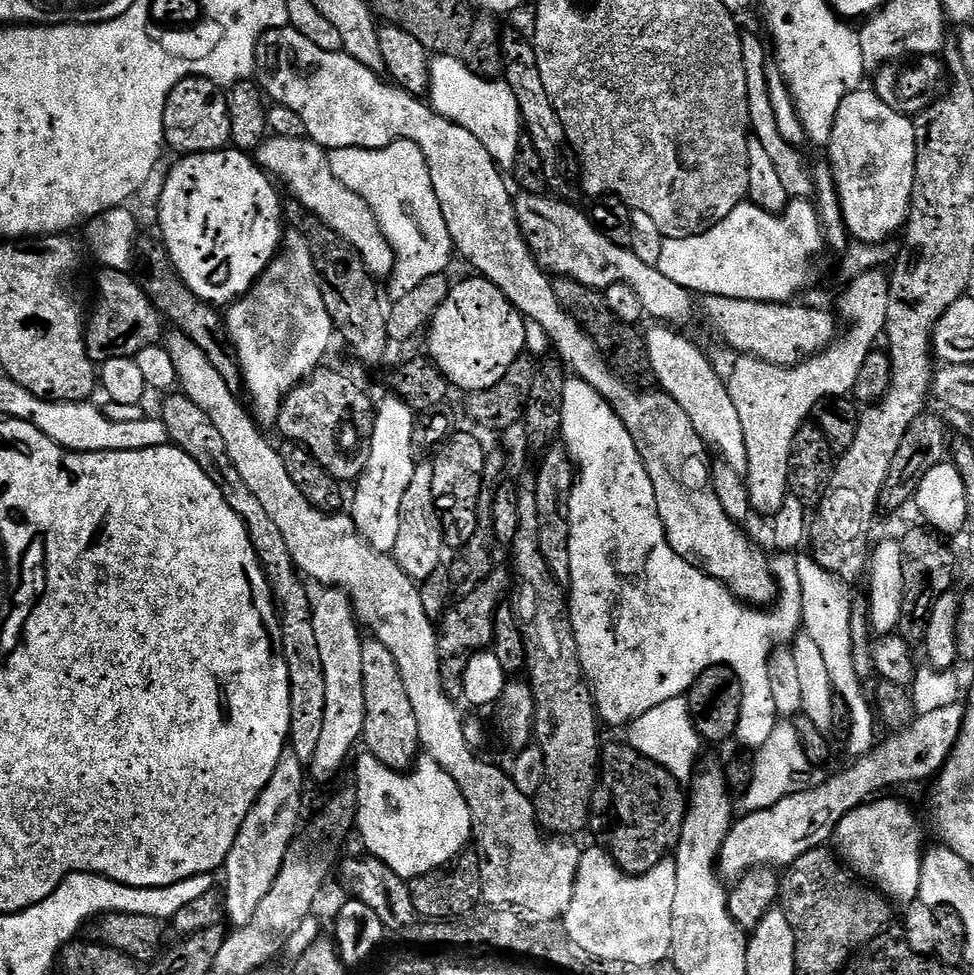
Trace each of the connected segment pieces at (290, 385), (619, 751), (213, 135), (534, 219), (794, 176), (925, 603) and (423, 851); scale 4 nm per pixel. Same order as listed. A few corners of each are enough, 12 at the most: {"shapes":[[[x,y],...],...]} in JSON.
{"shapes":[[[303,232],[248,293],[228,333],[261,429],[334,340]],[[605,743],[591,831],[640,876],[680,843],[681,785]],[[188,76],[166,98],[164,142],[181,157],[229,147],[215,79]],[[521,191],[537,263],[601,290],[627,284],[645,317],[691,322],[697,297],[610,242],[572,202]],[[741,35],[751,135],[789,197],[811,197],[813,177],[770,106],[764,48]],[[935,531],[900,540],[898,635],[923,645],[934,602],[953,587],[956,556]],[[427,754],[356,760],[367,855],[412,880],[470,844],[466,798]]]}

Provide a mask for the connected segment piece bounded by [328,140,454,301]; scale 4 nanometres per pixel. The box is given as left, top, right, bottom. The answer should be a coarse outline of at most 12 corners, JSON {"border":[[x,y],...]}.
{"border":[[418,145],[333,148],[374,210],[393,301],[443,276],[452,238]]}

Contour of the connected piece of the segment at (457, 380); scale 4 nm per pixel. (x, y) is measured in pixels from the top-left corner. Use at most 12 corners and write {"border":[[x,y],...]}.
{"border":[[479,274],[448,289],[427,355],[464,394],[526,352],[525,317]]}

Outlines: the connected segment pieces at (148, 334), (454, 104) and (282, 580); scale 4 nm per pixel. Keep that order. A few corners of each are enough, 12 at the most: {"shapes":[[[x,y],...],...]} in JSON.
{"shapes":[[[128,272],[96,276],[86,320],[99,366],[161,343],[162,313]],[[458,58],[430,64],[430,105],[501,170],[518,154],[518,98]],[[168,394],[169,441],[224,491],[258,554],[290,674],[290,751],[326,718],[314,600],[274,518],[198,402]]]}

